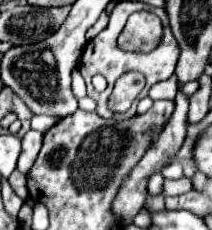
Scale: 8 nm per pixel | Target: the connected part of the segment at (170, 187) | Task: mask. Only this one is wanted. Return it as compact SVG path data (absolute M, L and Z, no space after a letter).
M185 177L175 179L175 181L171 181L171 179L163 181L163 195L181 195L181 193L187 193L191 189L193 189L191 179L185 179Z

